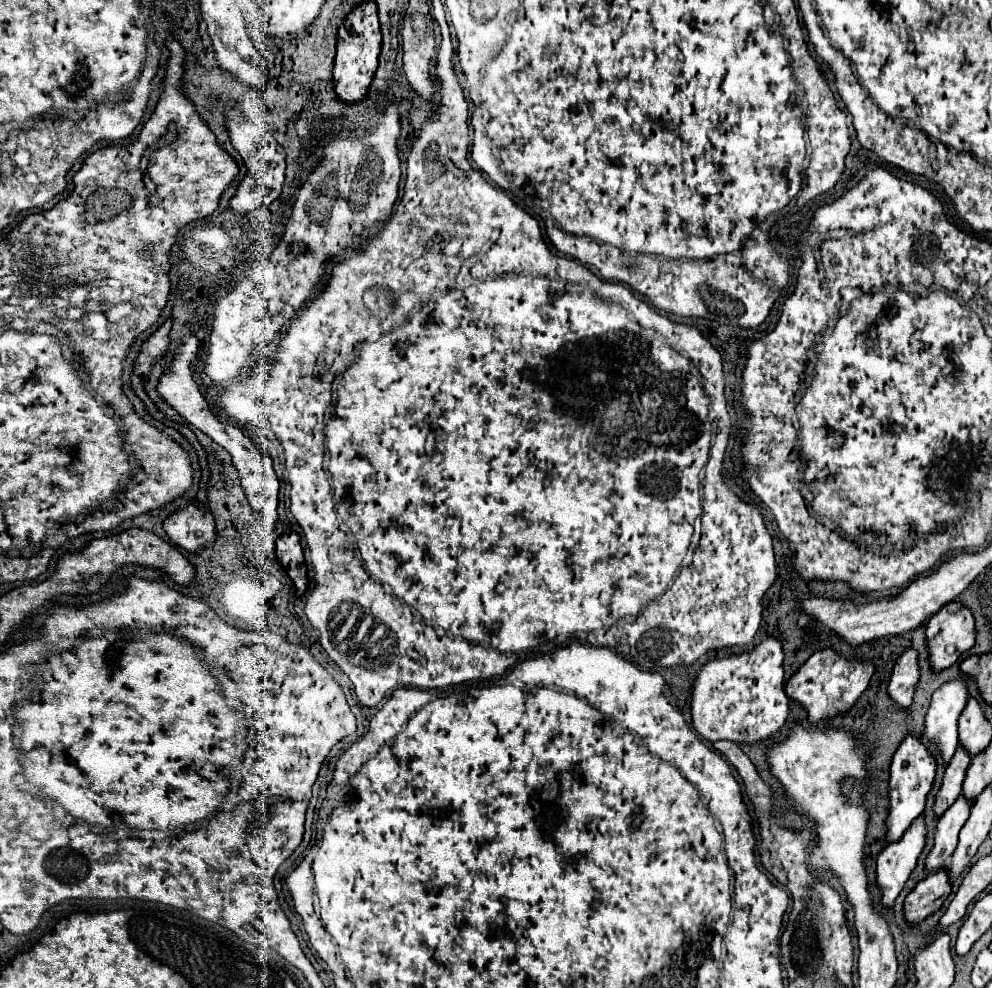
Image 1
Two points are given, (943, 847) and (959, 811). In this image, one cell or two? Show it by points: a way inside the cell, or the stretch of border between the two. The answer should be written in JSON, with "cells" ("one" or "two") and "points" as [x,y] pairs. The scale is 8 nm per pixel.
{"cells":"one","points":[[948,820]]}

